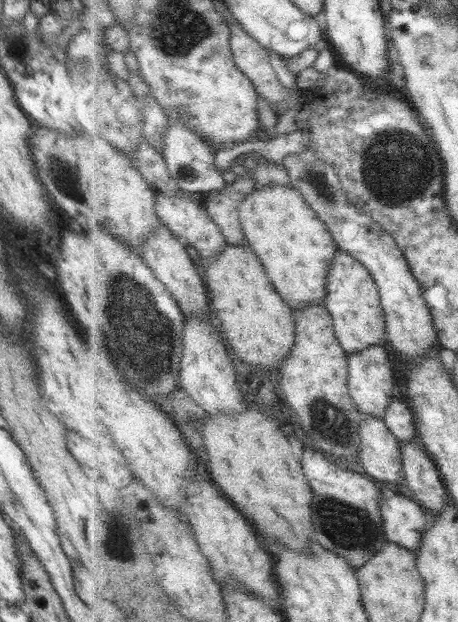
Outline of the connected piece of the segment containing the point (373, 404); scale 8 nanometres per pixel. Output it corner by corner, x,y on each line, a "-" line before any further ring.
376,344
362,352
354,352
350,355
350,391
356,398
355,402
360,410
368,416
376,416
385,419
388,416
389,402
395,398
395,368
393,360
387,352
387,347

